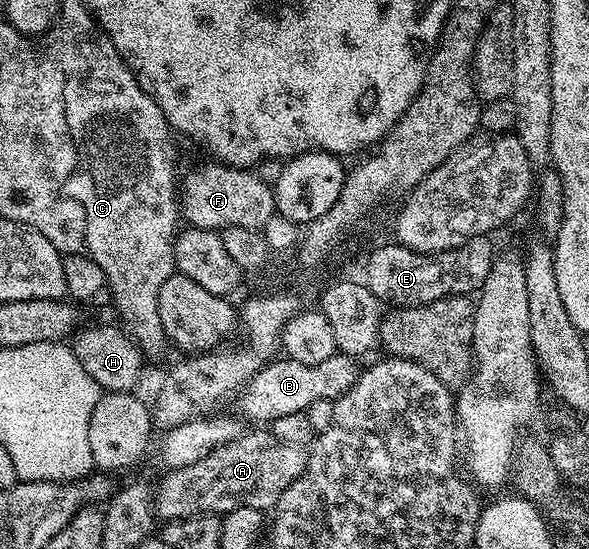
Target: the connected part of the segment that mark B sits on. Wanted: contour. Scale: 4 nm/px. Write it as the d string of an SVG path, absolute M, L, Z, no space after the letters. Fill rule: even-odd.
M339 353L326 357L326 361L321 361L319 365L302 365L302 361L294 361L287 357L277 357L271 363L267 363L255 377L251 383L236 396L234 400L235 410L239 412L245 420L251 421L256 425L271 425L274 421L278 421L278 417L286 417L290 413L305 412L307 407L314 404L314 401L333 401L346 394L356 384L362 370L361 364L353 356L341 355Z

